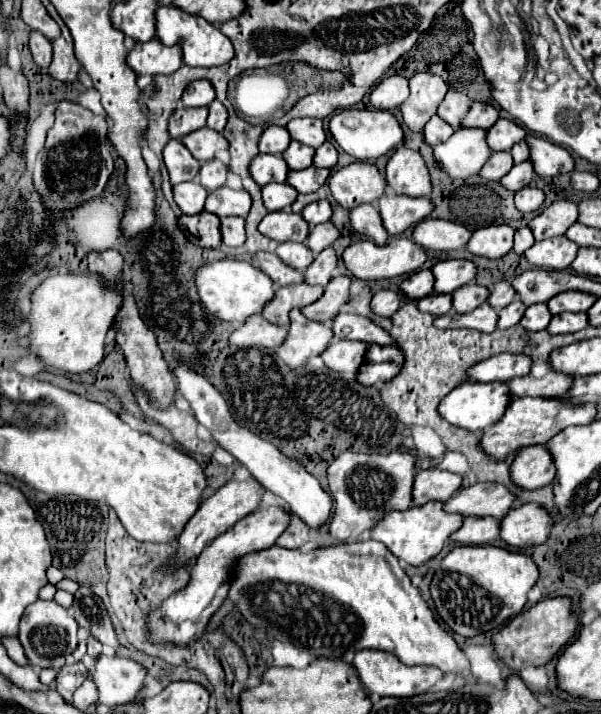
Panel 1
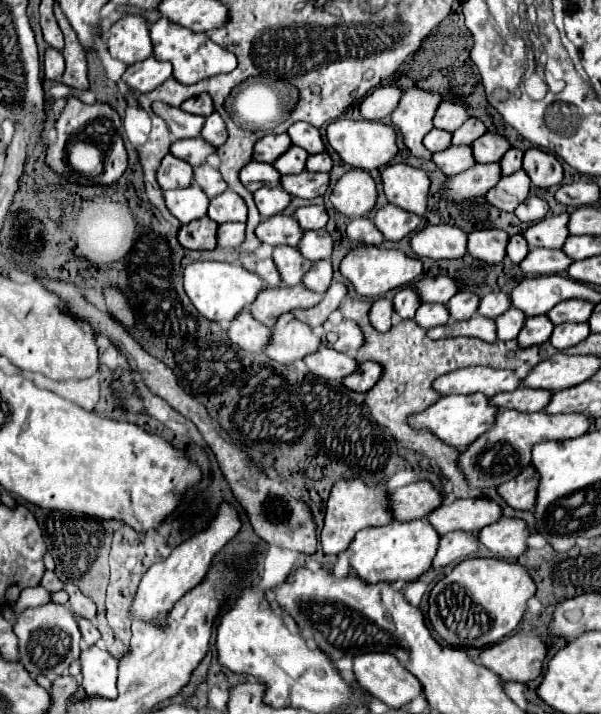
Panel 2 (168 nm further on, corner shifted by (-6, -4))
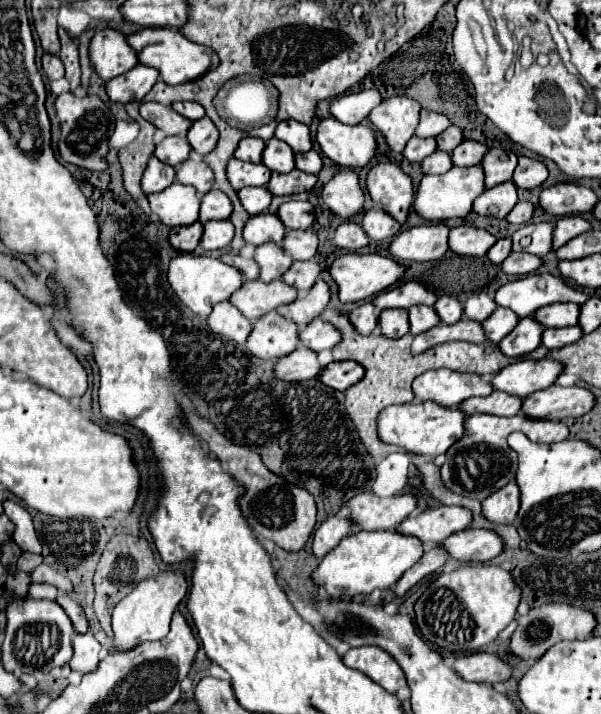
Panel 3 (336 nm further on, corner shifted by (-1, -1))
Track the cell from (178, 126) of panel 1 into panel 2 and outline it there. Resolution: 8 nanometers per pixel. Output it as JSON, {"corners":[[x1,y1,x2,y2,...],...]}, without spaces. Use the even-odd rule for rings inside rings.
{"corners":[[153,103,153,111,165,119,169,125,169,131,177,139,189,139,189,137,199,137,205,117,201,115,189,115,179,107,169,107,165,103]]}

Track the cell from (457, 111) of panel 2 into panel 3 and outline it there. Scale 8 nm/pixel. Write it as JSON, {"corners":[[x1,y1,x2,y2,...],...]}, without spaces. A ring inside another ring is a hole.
{"corners":[[420,110,420,122,416,126,416,136,420,138,430,138,440,132,444,132,450,126,450,120,444,114,430,112,430,110]]}

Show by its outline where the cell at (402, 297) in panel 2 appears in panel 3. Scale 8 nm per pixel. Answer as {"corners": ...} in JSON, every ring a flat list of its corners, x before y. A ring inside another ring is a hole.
{"corners":[[382,310,378,316,380,334,388,338,402,338,408,334,408,312,406,310]]}

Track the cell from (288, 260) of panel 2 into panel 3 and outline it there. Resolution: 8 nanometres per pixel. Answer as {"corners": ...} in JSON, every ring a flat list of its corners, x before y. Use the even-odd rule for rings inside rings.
{"corners":[[262,244,254,252,254,260,260,266,260,280,272,282,280,278,292,264,292,258,284,254,278,244]]}

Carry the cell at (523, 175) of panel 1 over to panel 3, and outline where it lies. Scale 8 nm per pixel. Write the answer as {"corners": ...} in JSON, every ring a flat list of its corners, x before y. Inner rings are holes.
{"corners":[[504,182,490,190,484,190,484,194,476,198,472,210,480,216,506,218,506,214,514,208,516,202,518,202,518,196,516,196,514,182]]}

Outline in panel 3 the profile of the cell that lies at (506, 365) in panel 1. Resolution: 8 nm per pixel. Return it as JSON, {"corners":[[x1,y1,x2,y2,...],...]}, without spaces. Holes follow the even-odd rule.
{"corners":[[446,368,424,372,412,384,418,402,430,400,444,408,458,406,462,400,472,396,488,396,492,390,492,384,478,374,460,374]]}

